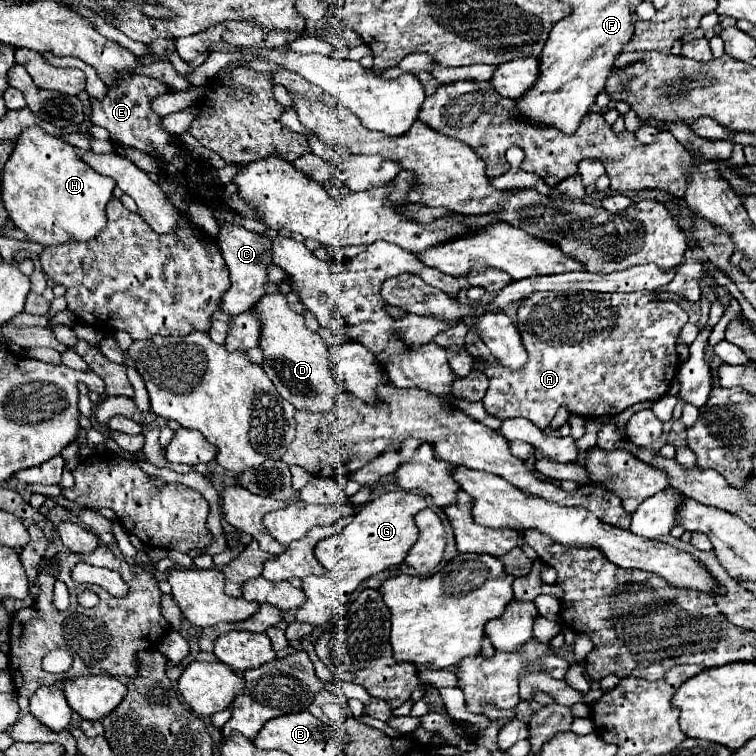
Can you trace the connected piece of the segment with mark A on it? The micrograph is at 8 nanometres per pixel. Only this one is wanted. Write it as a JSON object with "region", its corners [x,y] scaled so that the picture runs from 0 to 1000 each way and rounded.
{"region":[[[772,384],[772,386],[706,386],[706,389],[701,389],[698,394],[693,394],[688,399],[685,426],[683,426],[690,455],[693,455],[693,460],[698,466],[696,481],[688,489],[675,489],[675,487],[664,487],[661,481],[646,481],[640,474],[627,474],[624,487],[638,489],[646,497],[646,505],[648,505],[643,524],[638,526],[640,540],[643,540],[646,548],[651,548],[651,550],[656,550],[661,556],[688,550],[688,553],[701,556],[706,563],[722,569],[741,537],[749,537],[751,545],[765,548],[770,553],[783,553],[783,550],[786,553],[802,553],[802,550],[820,548],[823,542],[833,540],[841,532],[870,529],[873,524],[878,524],[878,519],[884,516],[886,505],[892,503],[892,497],[894,497],[894,492],[899,487],[899,474],[897,474],[897,466],[894,466],[894,447],[897,447],[897,442],[899,442],[899,437],[905,434],[907,426],[910,426],[910,413],[899,402],[886,399],[886,397],[881,397],[881,399],[865,397],[862,386],[836,386],[836,389],[796,389],[796,386],[778,386],[778,384]]]}

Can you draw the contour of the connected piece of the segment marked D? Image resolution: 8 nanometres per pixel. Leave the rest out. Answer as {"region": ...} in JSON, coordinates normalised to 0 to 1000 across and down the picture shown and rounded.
{"region":[[[349,389],[333,407],[347,429],[344,463],[349,468],[347,487],[362,505],[368,521],[386,532],[392,540],[405,540],[410,545],[434,545],[442,537],[442,526],[452,519],[450,508],[434,484],[434,458],[426,452],[421,439],[410,439],[402,421],[392,415],[373,389]]]}

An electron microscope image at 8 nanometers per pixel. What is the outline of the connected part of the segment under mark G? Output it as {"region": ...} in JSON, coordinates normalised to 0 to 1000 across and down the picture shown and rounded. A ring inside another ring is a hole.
{"region":[[[534,648],[511,651],[503,659],[479,669],[468,688],[452,698],[437,714],[423,714],[415,725],[418,741],[434,754],[429,762],[399,765],[399,783],[405,786],[402,802],[394,807],[392,820],[413,828],[426,828],[439,820],[446,810],[455,810],[463,796],[463,786],[489,762],[526,749],[534,743],[542,725],[550,720],[553,698],[548,683],[563,672],[563,661],[553,653]]]}

